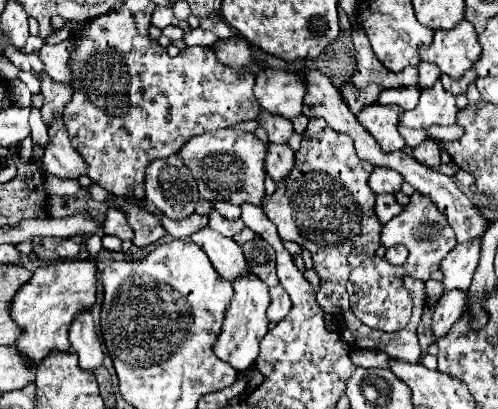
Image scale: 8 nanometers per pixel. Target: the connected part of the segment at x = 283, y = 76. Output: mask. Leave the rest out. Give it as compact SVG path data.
M260 70L256 74L254 96L262 110L278 114L284 118L294 118L302 114L302 100L306 88L302 88L300 76L290 76L290 72Z

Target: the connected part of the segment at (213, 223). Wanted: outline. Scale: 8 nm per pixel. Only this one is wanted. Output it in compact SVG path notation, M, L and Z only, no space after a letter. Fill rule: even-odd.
M211 208L208 212L209 222L208 228L220 232L222 236L228 236L232 238L234 234L238 234L242 228L244 228L244 222L242 220L230 221L222 216L215 208Z

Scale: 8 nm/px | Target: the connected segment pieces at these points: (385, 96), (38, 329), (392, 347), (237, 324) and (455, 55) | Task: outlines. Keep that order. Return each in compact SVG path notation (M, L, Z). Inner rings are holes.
M410 86L410 88L390 88L390 90L382 92L382 96L378 98L378 102L380 104L396 104L402 110L412 110L418 104L418 96L420 96L418 86Z
M62 260L62 262L54 262L50 266L40 266L34 276L20 288L20 292L12 298L10 304L10 318L22 328L22 334L18 336L18 340L14 342L18 354L22 358L28 360L30 366L38 364L50 350L70 350L70 342L68 342L68 328L70 328L70 320L74 320L74 316L78 314L78 308L90 308L96 300L96 262L94 260Z
M310 118L302 146L296 154L294 172L290 172L290 178L282 180L282 186L278 186L278 192L274 196L266 196L264 212L276 224L278 236L282 236L282 240L292 240L312 254L316 266L314 270L320 276L320 290L316 294L318 306L340 322L338 332L346 344L354 344L360 350L380 350L396 360L418 362L420 346L416 328L426 304L422 282L404 276L410 282L408 286L412 286L410 292L414 300L414 312L408 326L394 334L364 326L350 312L346 296L346 282L350 272L366 258L372 258L380 248L382 224L374 214L376 194L370 192L368 186L368 176L372 174L372 170L374 166L370 162L356 156L350 136L336 132L322 118Z
M250 274L250 276L244 276L242 280L234 282L234 298L226 312L222 336L218 338L218 344L214 346L214 350L222 360L232 364L236 370L248 368L258 356L258 344L264 338L264 334L268 332L268 318L266 318L268 304L270 304L268 286L262 284L262 280L258 280L258 276Z
M462 20L452 30L436 30L432 46L422 48L420 60L436 64L444 74L460 80L476 64L480 54L482 48L474 26Z

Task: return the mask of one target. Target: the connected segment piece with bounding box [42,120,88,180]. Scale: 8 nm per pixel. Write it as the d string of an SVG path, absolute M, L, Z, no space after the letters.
M56 120L48 130L48 134L50 134L50 144L42 158L46 164L46 170L58 178L78 180L80 176L86 176L88 166L84 158L74 150L64 122Z

